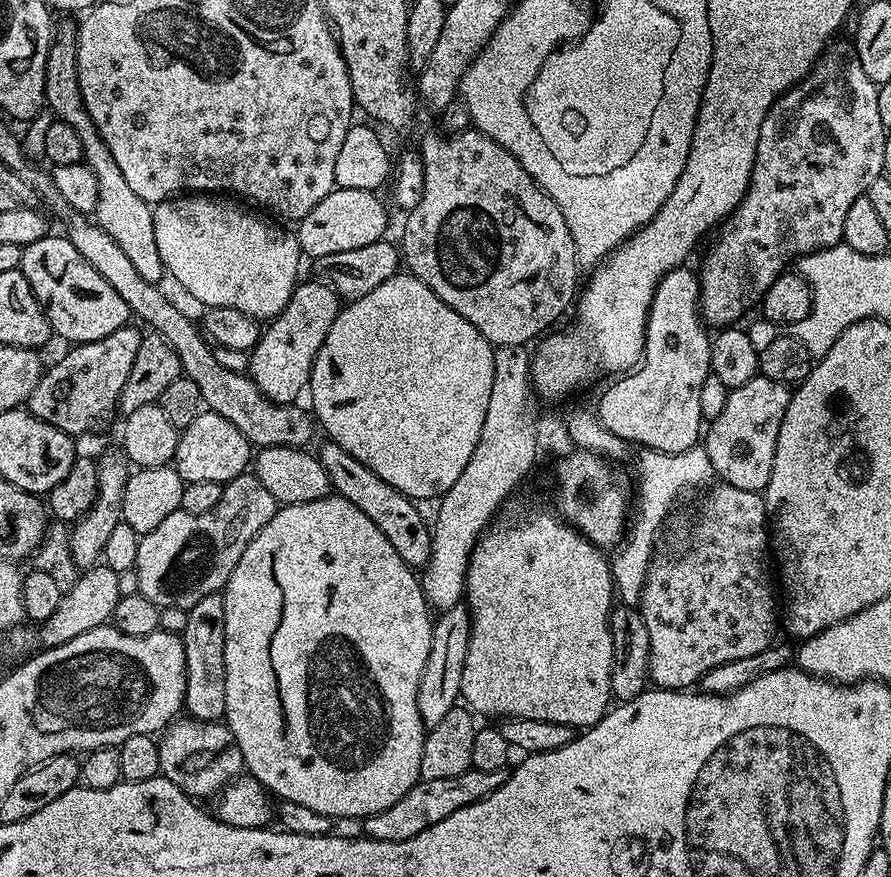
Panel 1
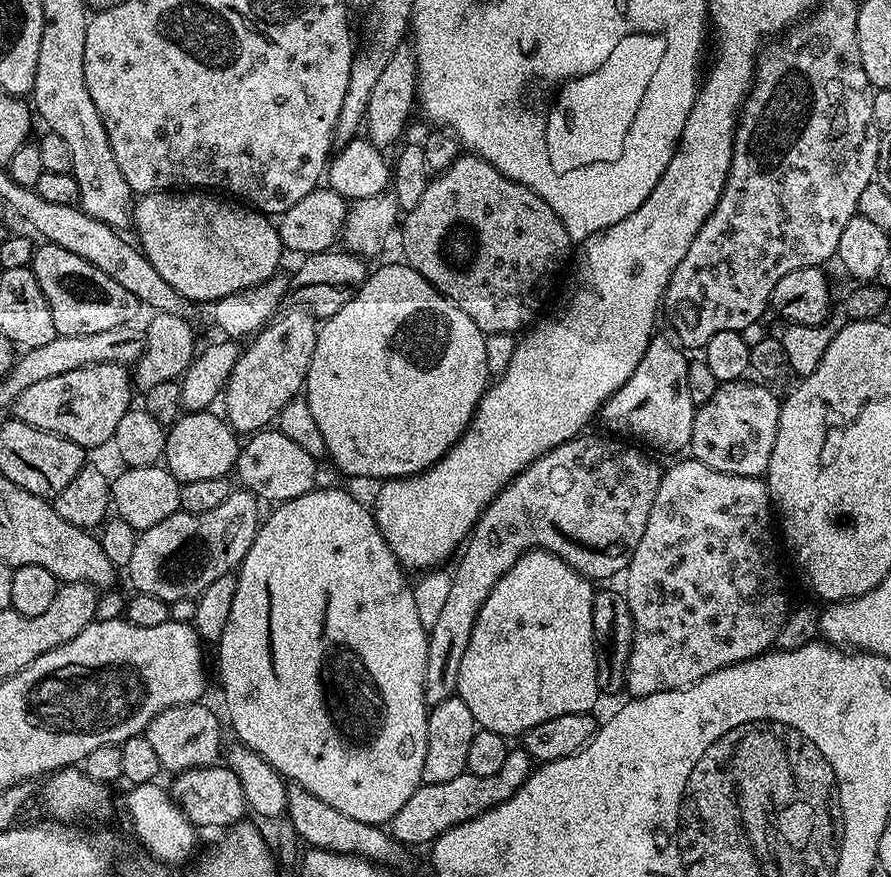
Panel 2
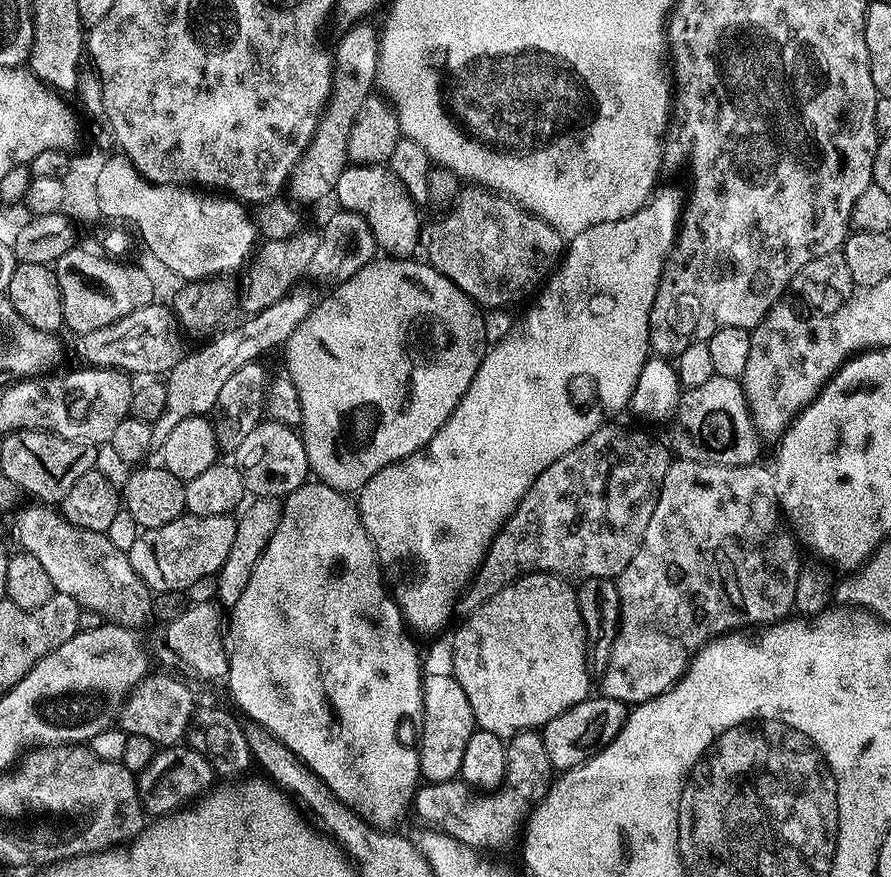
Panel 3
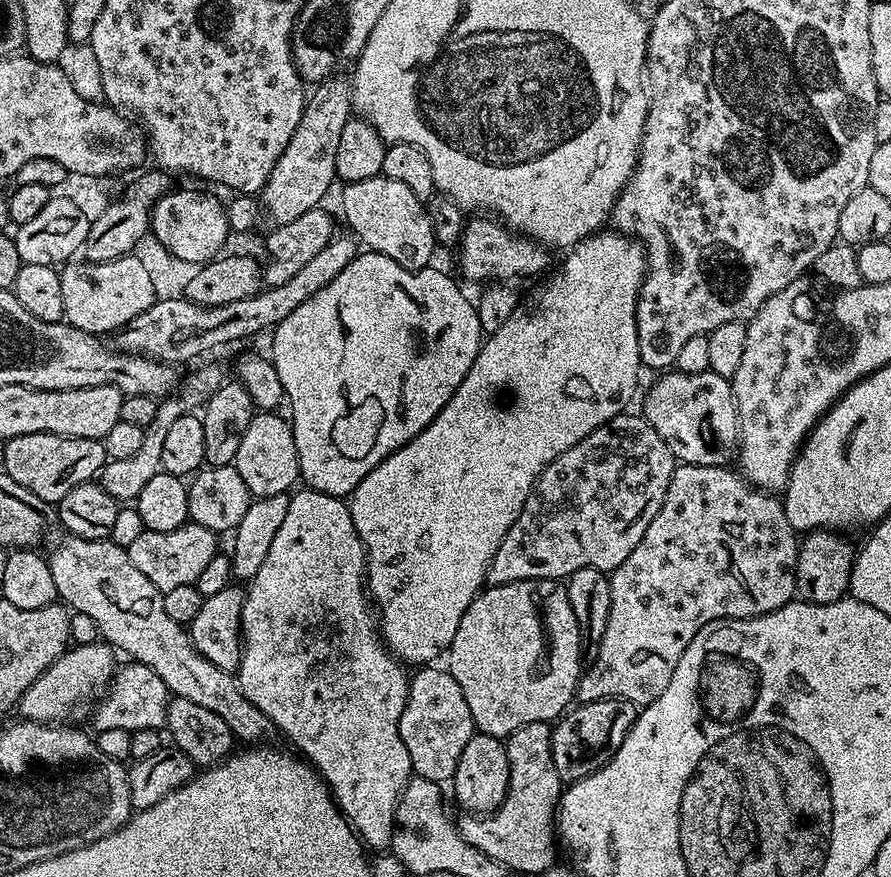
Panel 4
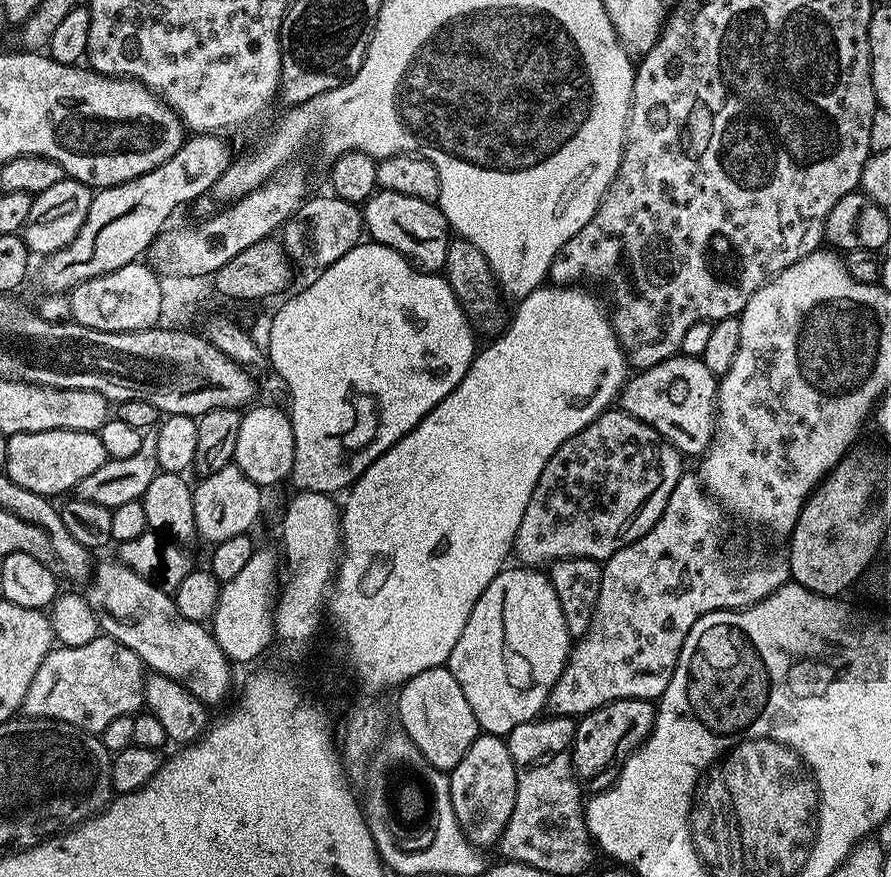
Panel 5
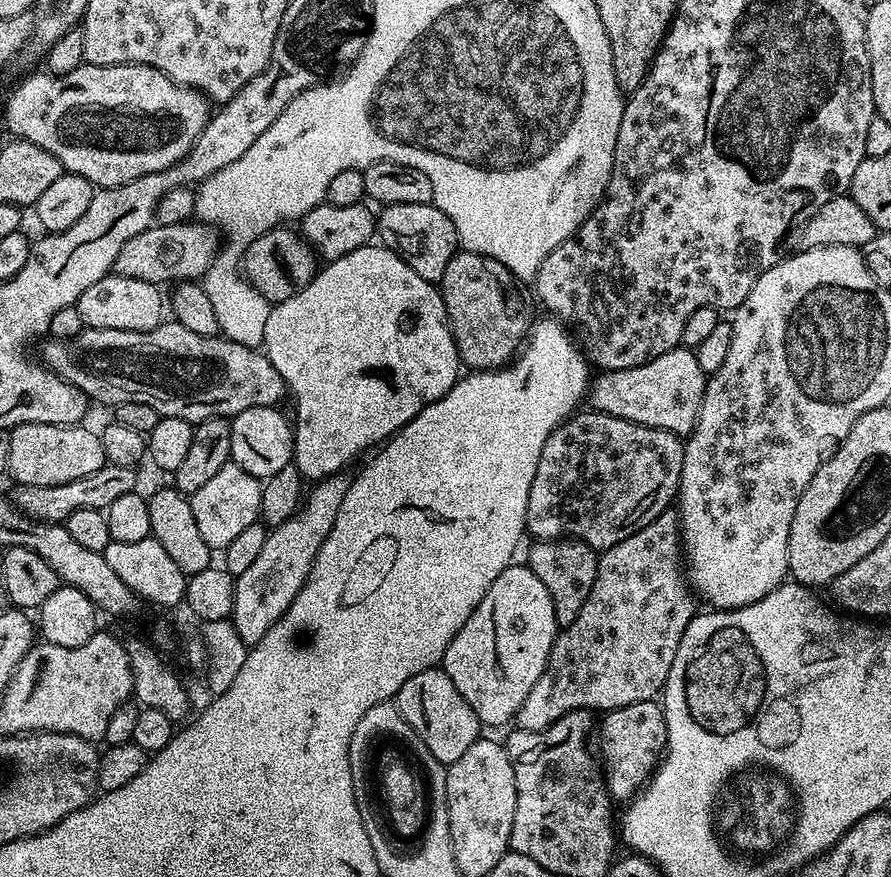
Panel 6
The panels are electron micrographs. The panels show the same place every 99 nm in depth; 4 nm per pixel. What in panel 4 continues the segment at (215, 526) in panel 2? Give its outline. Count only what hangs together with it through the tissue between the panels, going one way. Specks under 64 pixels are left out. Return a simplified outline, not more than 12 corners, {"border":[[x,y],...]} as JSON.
{"border":[[183,524],[145,531],[130,562],[159,592],[195,584],[217,533]]}

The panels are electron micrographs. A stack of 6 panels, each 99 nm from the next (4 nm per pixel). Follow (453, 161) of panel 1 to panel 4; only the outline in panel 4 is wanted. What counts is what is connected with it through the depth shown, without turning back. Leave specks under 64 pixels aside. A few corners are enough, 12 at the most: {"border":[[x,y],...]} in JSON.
{"border":[[499,219],[460,233],[468,280],[539,277],[549,249]]}

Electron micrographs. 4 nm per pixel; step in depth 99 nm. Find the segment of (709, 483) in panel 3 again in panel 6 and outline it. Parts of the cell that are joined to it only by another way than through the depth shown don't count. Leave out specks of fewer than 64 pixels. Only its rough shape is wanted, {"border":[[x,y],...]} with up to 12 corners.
{"border":[[680,513],[599,553],[515,718],[659,697],[697,597]]}

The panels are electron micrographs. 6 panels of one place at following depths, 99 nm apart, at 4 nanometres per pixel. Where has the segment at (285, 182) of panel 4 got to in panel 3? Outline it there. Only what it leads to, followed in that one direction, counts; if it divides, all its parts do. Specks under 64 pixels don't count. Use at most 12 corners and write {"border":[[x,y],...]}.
{"border":[[356,22],[334,47],[332,93],[290,181],[333,195],[350,129],[378,80],[381,33]]}

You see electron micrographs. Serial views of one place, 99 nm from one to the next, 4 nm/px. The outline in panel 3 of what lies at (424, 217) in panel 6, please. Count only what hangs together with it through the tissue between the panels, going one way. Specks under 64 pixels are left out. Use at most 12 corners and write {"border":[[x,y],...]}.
{"border":[[353,164],[334,189],[389,257],[417,251],[418,205],[384,164]]}

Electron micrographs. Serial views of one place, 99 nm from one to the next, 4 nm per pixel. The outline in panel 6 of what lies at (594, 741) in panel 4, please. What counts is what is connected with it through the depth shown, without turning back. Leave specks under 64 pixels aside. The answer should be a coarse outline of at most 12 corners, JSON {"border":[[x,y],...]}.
{"border":[[651,699],[598,720],[604,785],[626,802],[656,771],[664,710]]}

